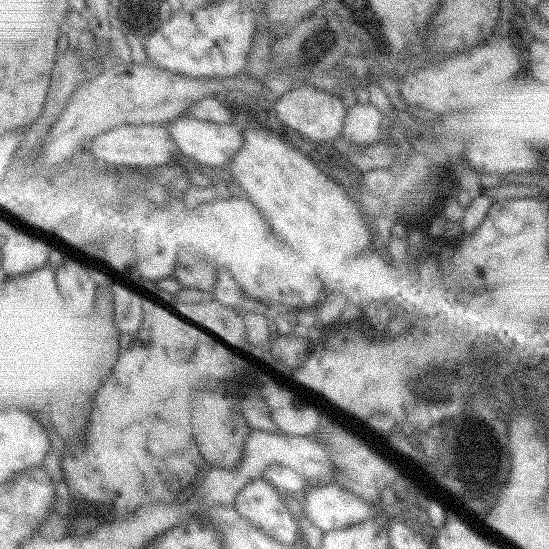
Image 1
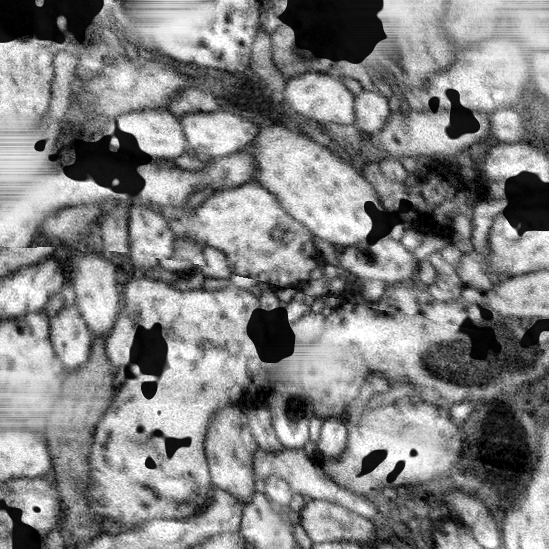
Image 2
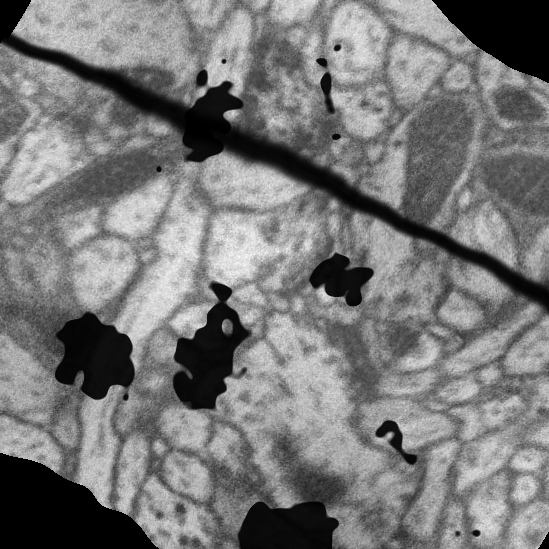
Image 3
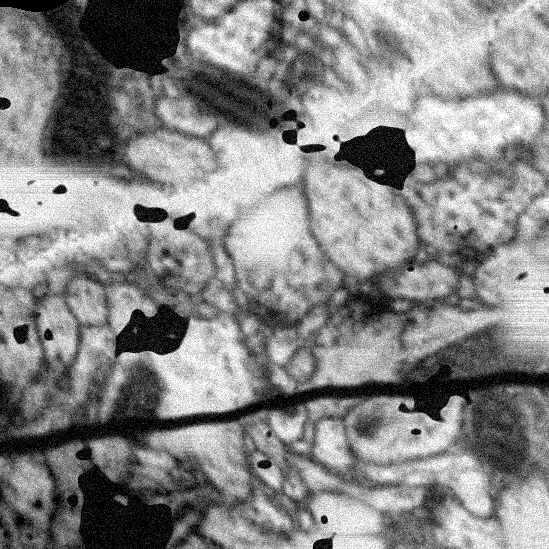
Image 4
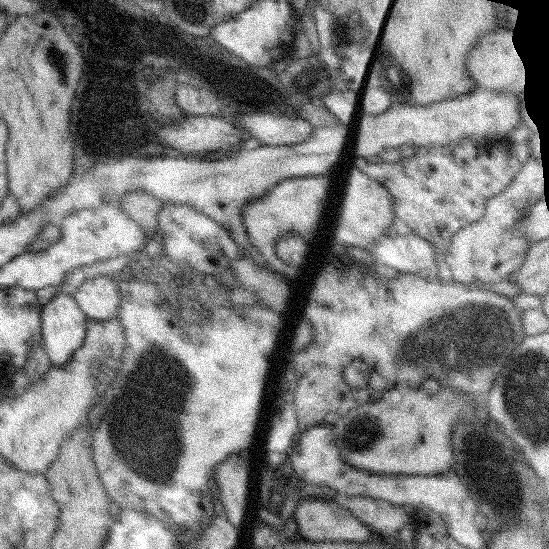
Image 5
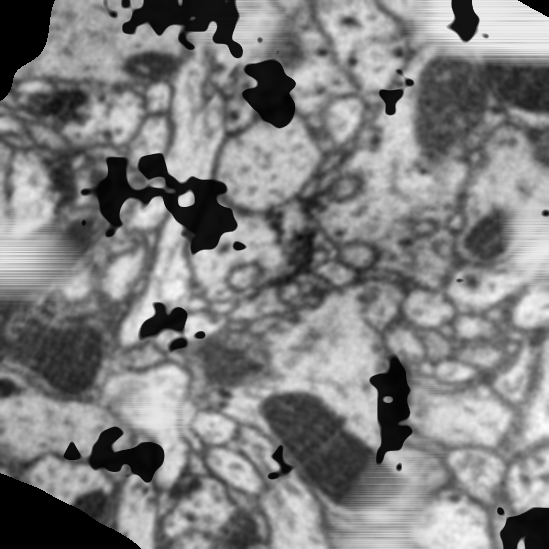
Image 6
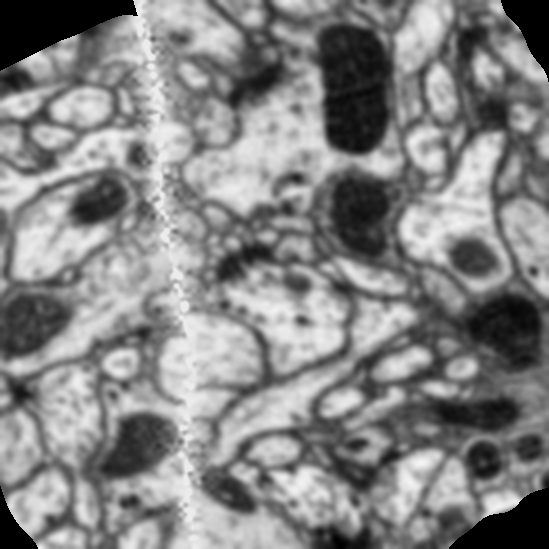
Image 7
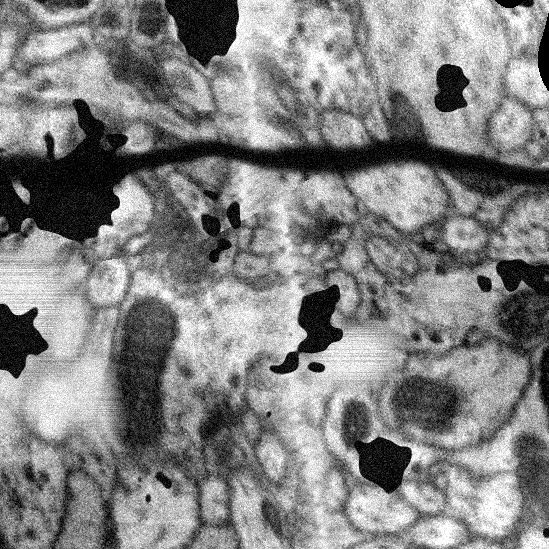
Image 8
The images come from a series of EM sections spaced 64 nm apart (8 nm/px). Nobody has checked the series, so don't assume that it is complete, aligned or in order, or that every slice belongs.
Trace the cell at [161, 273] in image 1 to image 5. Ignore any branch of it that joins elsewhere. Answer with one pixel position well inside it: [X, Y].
[190, 239]

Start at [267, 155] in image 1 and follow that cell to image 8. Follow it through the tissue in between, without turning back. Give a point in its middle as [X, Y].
[391, 182]

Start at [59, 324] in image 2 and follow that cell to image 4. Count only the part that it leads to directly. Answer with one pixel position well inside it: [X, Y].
[59, 327]

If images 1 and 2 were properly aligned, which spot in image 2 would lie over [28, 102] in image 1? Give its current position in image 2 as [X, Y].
[30, 90]

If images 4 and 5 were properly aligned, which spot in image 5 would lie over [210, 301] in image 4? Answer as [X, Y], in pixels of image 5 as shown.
[235, 284]

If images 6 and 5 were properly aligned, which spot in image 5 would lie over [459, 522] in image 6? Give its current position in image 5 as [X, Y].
[156, 544]

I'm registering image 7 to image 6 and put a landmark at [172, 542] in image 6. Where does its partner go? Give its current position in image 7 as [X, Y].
[540, 78]

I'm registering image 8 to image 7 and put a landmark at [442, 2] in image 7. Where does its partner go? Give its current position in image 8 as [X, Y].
[28, 423]

